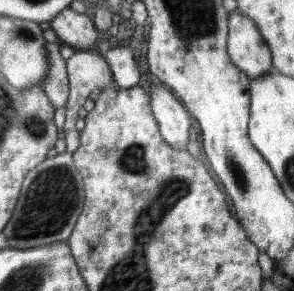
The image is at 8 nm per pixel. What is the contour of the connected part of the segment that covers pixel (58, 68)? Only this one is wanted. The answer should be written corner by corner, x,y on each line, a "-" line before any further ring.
46,42
49,53
48,74
42,80
41,88
50,98
55,110
64,108
69,97
68,74
66,72
65,60
59,53
60,44

